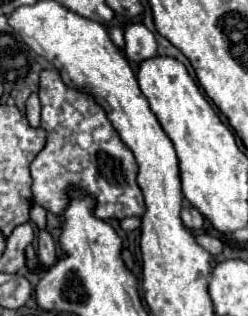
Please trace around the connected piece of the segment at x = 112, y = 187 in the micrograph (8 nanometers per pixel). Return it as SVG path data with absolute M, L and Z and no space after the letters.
M43 69L39 77L39 99L41 99L41 127L47 131L47 145L31 163L33 177L33 201L43 209L61 217L61 211L67 207L67 191L71 187L79 187L97 199L95 215L99 219L125 219L125 217L141 217L145 213L143 193L137 185L137 163L131 149L121 141L119 133L113 129L107 113L101 105L95 103L95 97L69 87L63 83L61 73L57 69Z

